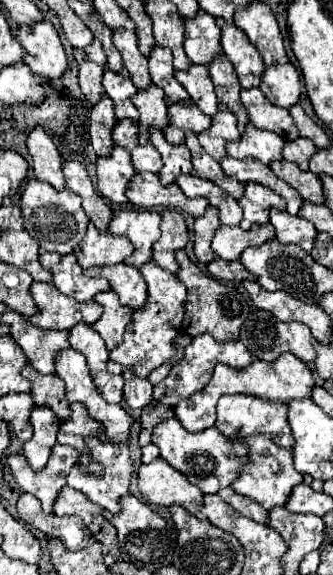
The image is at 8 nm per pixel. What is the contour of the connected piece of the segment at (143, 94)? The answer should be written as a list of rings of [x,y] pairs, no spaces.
[[[151,84],[147,90],[137,90],[133,96],[133,104],[139,108],[139,142],[149,142],[149,128],[165,128],[167,126],[167,104],[163,100],[163,90]]]

